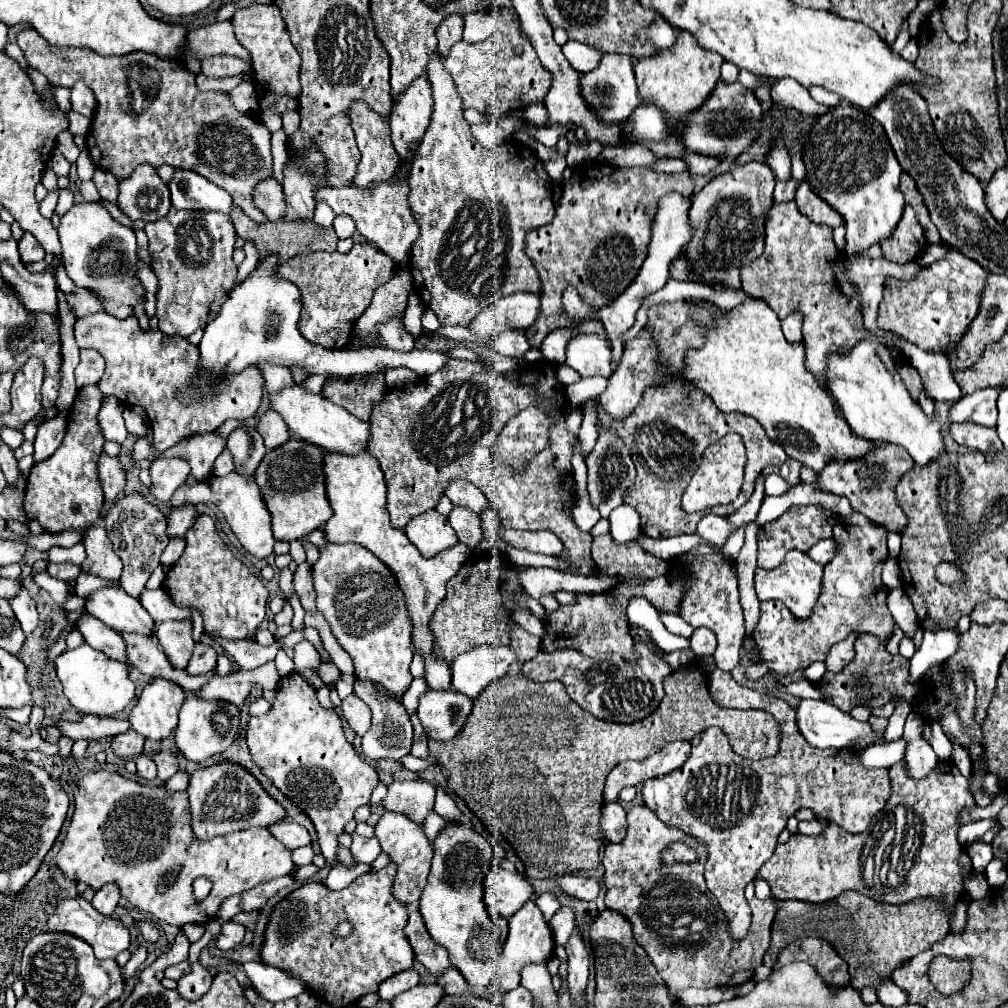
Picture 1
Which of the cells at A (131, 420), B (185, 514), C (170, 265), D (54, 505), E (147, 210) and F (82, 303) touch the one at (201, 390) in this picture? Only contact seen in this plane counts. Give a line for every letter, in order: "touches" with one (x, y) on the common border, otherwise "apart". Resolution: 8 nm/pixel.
A: touches (144, 410)
B: apart
C: touches (171, 335)
D: touches (101, 390)
E: apart
F: touches (90, 315)

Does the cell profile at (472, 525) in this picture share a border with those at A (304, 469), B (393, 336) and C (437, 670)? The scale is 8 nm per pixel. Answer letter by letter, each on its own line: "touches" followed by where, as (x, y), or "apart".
A: apart
B: apart
C: touches (466, 545)

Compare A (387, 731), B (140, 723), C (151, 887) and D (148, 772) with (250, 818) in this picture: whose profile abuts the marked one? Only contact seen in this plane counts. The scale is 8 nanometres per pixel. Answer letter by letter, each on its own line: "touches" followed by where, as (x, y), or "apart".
A: apart
B: apart
C: touches (218, 835)
D: apart

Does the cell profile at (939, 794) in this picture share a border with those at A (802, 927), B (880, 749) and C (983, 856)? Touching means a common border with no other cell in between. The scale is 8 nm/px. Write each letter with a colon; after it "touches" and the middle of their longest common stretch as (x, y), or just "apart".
A: touches (873, 899)
B: touches (895, 762)
C: touches (970, 858)

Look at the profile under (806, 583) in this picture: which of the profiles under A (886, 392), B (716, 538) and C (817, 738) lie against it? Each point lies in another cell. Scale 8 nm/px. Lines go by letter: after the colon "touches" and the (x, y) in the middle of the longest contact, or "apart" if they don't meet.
A: apart
B: apart
C: apart

